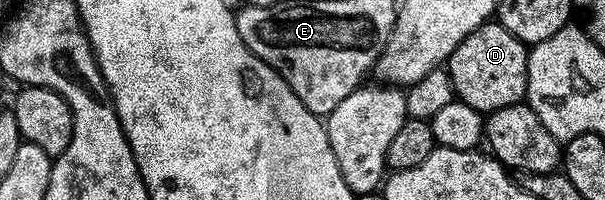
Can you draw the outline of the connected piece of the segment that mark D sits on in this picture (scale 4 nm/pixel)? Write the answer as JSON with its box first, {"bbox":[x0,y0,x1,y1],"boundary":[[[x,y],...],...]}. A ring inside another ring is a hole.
{"bbox":[447,20,529,112],"boundary":[[[496,20],[484,22],[455,52],[451,55],[447,63],[449,74],[453,78],[453,92],[460,101],[466,102],[471,108],[482,112],[492,112],[499,108],[507,108],[511,104],[522,101],[525,97],[527,88],[527,60],[529,50],[526,43],[520,42],[507,28],[503,28],[501,23]]]}

